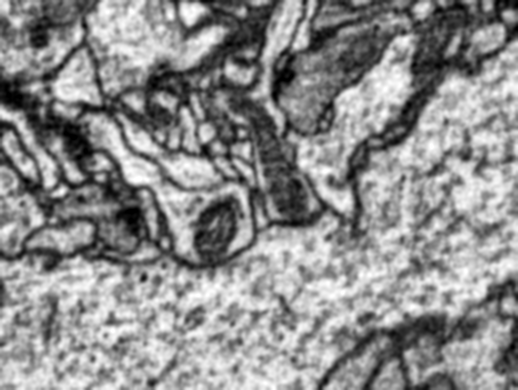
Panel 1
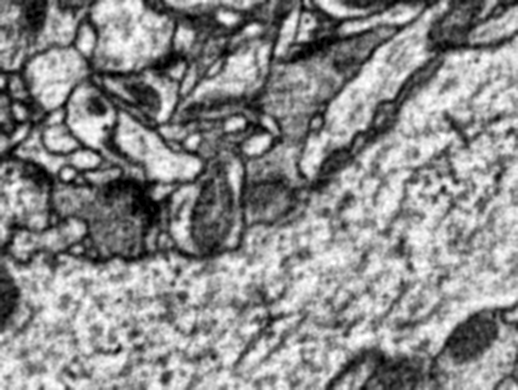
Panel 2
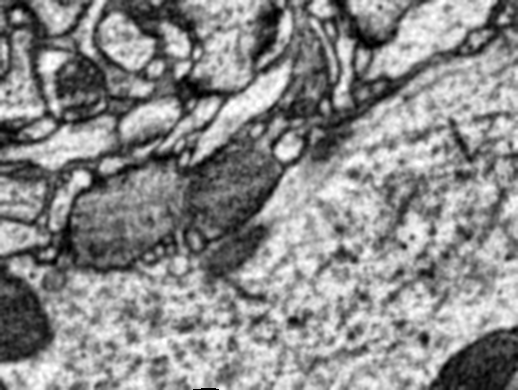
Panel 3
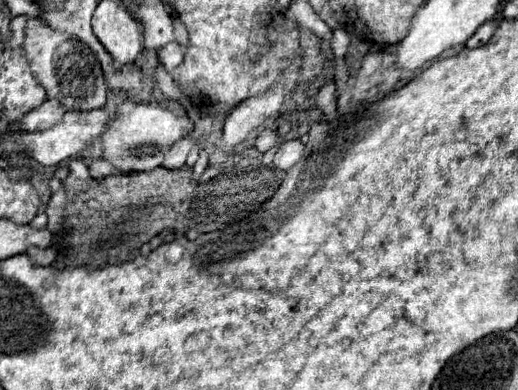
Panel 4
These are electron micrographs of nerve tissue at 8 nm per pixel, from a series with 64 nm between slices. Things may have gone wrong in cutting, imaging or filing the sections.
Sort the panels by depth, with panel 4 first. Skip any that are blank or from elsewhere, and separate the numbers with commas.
4, 3, 2, 1

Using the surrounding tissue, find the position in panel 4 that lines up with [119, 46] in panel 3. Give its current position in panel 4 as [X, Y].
[112, 33]

